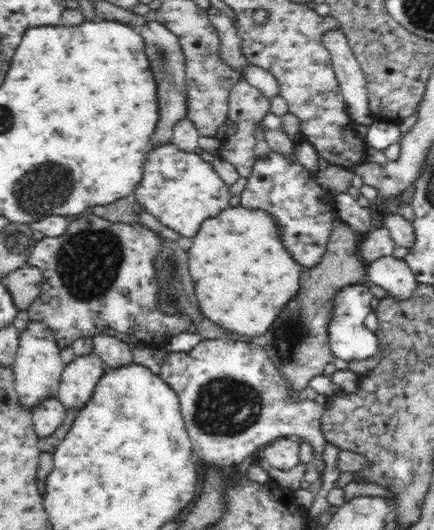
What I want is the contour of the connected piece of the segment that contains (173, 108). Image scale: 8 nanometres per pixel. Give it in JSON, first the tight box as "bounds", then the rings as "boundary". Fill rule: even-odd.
{"bounds":[136,20,187,146],"boundary":[[[148,20],[144,25],[136,28],[143,37],[145,43],[145,54],[150,62],[150,69],[156,79],[156,89],[158,89],[158,111],[160,111],[160,121],[156,124],[156,129],[151,135],[151,146],[164,145],[169,143],[173,134],[174,125],[187,117],[186,98],[184,98],[184,89],[186,89],[185,71],[186,60],[182,51],[178,37],[174,35],[167,27],[161,23]]]}

